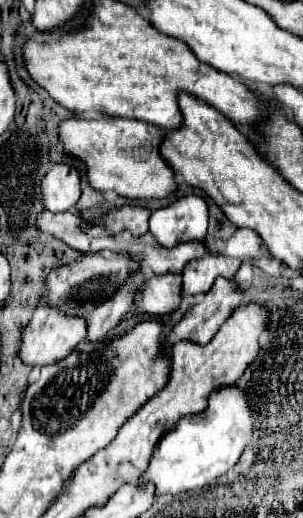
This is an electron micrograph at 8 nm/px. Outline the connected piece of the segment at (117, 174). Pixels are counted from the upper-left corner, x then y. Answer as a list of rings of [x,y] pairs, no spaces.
[[[71,117],[57,127],[59,149],[79,159],[87,167],[87,181],[97,191],[115,191],[129,199],[155,199],[167,197],[175,191],[175,173],[163,161],[159,145],[163,131],[151,123],[137,119],[85,119]]]

